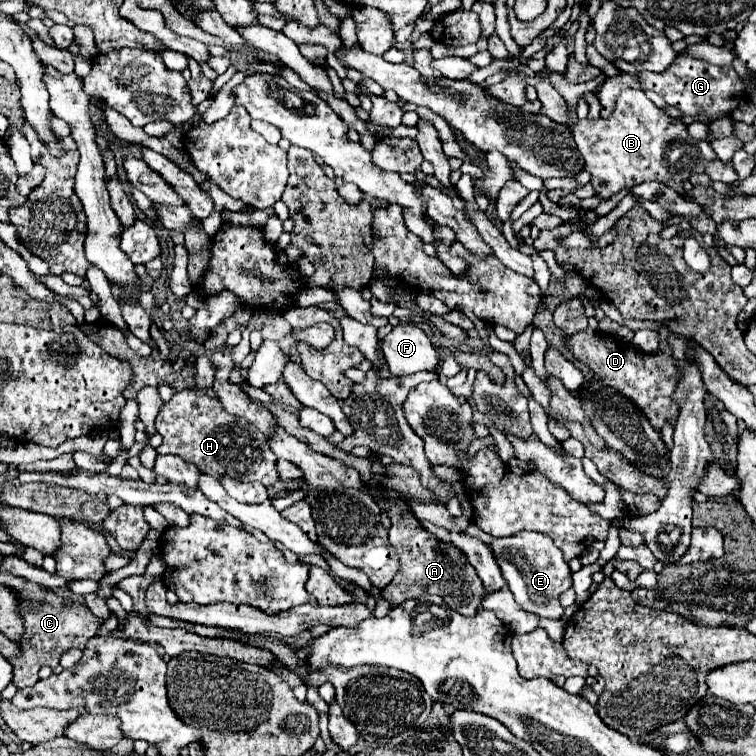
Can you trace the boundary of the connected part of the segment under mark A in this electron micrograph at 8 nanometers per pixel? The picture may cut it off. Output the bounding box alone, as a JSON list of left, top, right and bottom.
[381,493,485,617]

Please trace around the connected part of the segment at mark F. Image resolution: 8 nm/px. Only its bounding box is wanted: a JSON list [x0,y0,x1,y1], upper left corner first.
[383,325,439,375]

